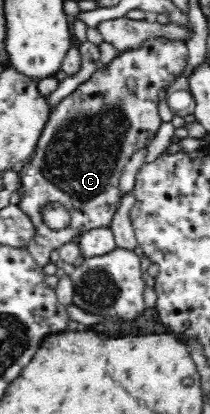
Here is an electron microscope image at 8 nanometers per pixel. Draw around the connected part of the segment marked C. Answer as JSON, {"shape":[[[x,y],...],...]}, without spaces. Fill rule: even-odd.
{"shape":[[[166,37],[148,38],[144,40],[140,46],[133,47],[130,50],[126,50],[124,53],[117,54],[117,56],[114,57],[112,61],[108,62],[108,64],[98,65],[96,73],[93,73],[88,80],[84,81],[84,84],[80,84],[80,86],[78,86],[78,89],[75,92],[70,93],[69,96],[60,101],[56,107],[52,108],[49,119],[41,132],[39,141],[37,142],[37,147],[35,148],[35,152],[32,155],[31,160],[18,168],[18,171],[20,172],[20,181],[17,192],[21,196],[21,200],[18,205],[20,210],[23,210],[30,217],[34,228],[36,228],[33,237],[30,239],[30,242],[27,242],[26,247],[28,252],[31,253],[31,255],[35,258],[35,261],[41,267],[44,267],[49,262],[50,252],[52,252],[52,250],[59,249],[60,246],[66,244],[67,242],[76,241],[80,235],[84,234],[84,232],[88,232],[88,230],[98,227],[111,226],[115,218],[114,214],[116,214],[116,210],[118,210],[118,207],[120,206],[120,200],[122,197],[119,195],[119,178],[122,176],[123,169],[130,161],[130,158],[132,158],[132,156],[134,156],[140,148],[144,148],[150,143],[156,132],[158,132],[160,124],[163,122],[162,119],[160,119],[160,116],[158,116],[158,104],[156,104],[159,100],[158,94],[160,94],[160,91],[164,89],[166,90],[170,87],[180,75],[184,74],[184,68],[187,68],[189,59],[190,49],[184,42],[169,40]],[[51,202],[58,202],[70,211],[70,224],[68,224],[67,228],[62,228],[62,230],[52,230],[44,224],[39,212],[45,204]]]}

